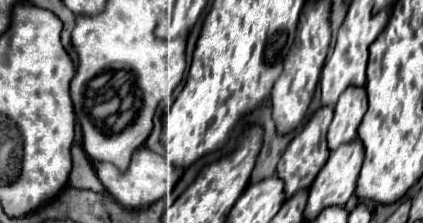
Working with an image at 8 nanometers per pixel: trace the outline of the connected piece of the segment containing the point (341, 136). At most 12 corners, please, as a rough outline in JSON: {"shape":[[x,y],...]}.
{"shape":[[349,87],[335,105],[327,143],[357,139],[367,111],[363,87]]}

